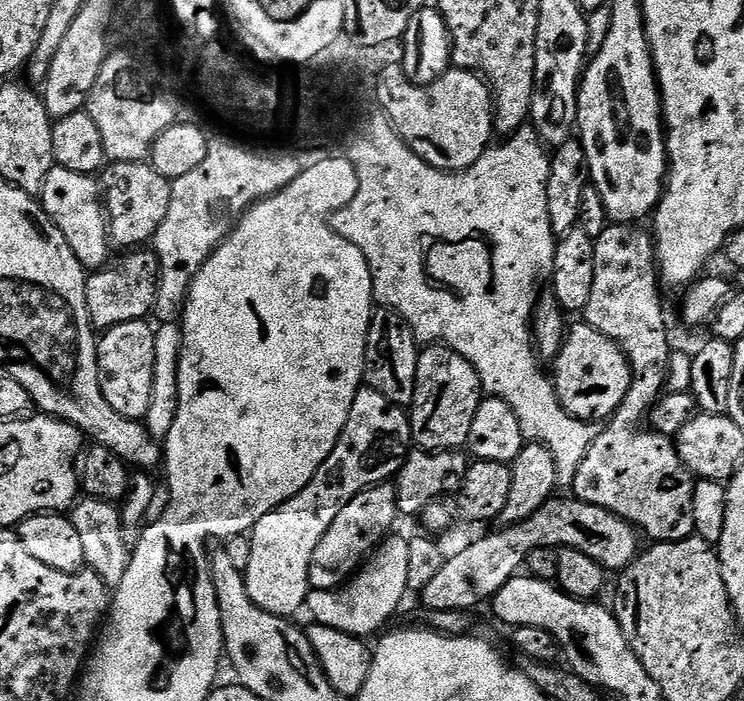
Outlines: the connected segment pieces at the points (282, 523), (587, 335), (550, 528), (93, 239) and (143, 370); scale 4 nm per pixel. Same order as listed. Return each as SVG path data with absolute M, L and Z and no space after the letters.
M364 386L350 406L350 418L326 462L297 496L278 506L252 527L250 566L243 573L246 590L262 610L276 616L292 614L305 607L310 591L310 566L318 542L330 530L334 518L359 492L399 476L412 442L409 413L390 398L382 398L378 390Z
M577 322L567 329L564 345L554 358L556 393L562 406L576 420L589 422L607 421L622 406L632 385L632 365L626 354L606 334L594 330L590 325Z
M575 498L550 499L534 510L530 518L499 530L501 532L492 532L445 559L442 570L438 570L437 576L422 593L428 612L472 612L479 604L487 605L492 596L498 594L498 590L502 590L502 586L506 586L506 582L510 582L510 578L518 575L527 565L528 556L534 550L573 548L586 554L586 558L594 558L594 562L601 564L609 573L619 574L631 566L642 548L641 537L632 525L602 506Z
M52 168L42 193L44 213L62 230L74 258L86 270L99 270L109 263L108 213L104 210L102 188L95 175L83 176L74 170Z
M147 319L134 322L122 322L107 329L99 337L98 351L98 378L102 386L102 398L114 406L118 414L131 420L143 421L150 410L150 394L154 394L154 342L156 341L156 328L148 325Z

